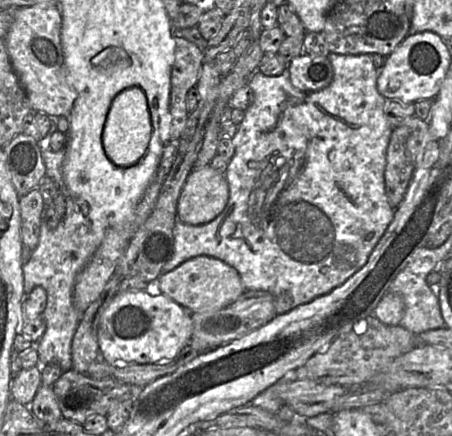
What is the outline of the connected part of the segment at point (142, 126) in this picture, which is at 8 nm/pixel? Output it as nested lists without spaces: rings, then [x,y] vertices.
[[[138,86],[125,89],[112,102],[102,141],[109,159],[119,167],[136,165],[146,153],[152,135],[152,121],[145,92]]]

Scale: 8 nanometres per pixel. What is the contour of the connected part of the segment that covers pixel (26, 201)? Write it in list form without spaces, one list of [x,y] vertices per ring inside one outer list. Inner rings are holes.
[[[35,188],[20,197],[21,236],[23,244],[34,250],[39,242],[41,215],[44,208],[43,196]]]

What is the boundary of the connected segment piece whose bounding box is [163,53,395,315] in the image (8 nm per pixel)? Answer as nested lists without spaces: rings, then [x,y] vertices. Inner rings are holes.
[[[329,53],[333,68],[333,80],[326,88],[316,92],[303,92],[296,89],[290,78],[284,75],[266,76],[255,71],[249,78],[248,85],[254,92],[254,101],[246,110],[244,119],[232,138],[236,152],[229,161],[225,177],[229,185],[229,201],[224,211],[213,221],[204,225],[189,225],[180,220],[174,227],[175,247],[171,259],[163,267],[163,274],[174,270],[185,261],[197,256],[217,258],[233,267],[240,275],[246,290],[266,291],[275,298],[277,315],[311,302],[345,283],[368,261],[379,239],[394,219],[395,209],[390,205],[385,190],[386,152],[393,131],[393,126],[384,114],[384,98],[377,90],[379,71],[374,67],[370,54],[339,55]]]

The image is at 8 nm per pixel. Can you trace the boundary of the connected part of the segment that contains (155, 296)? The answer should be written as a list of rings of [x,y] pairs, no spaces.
[[[149,285],[146,290],[118,292],[101,315],[98,326],[100,356],[112,365],[159,364],[190,346],[193,322],[183,306]]]

